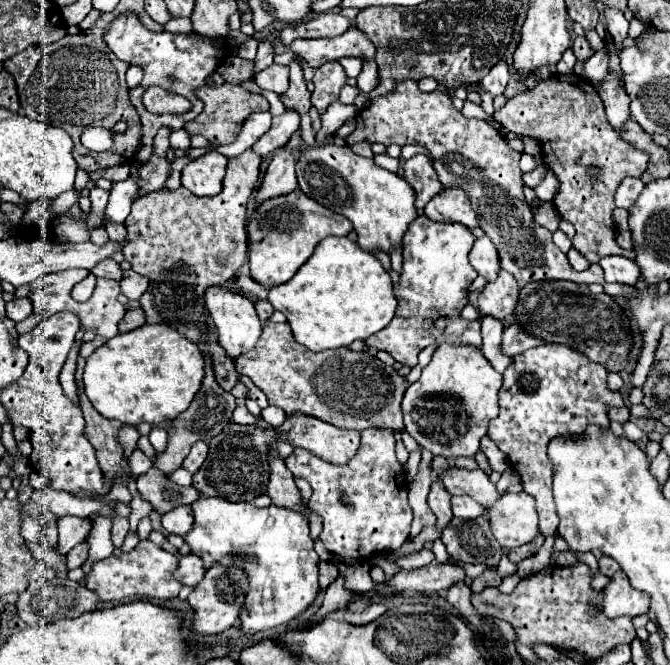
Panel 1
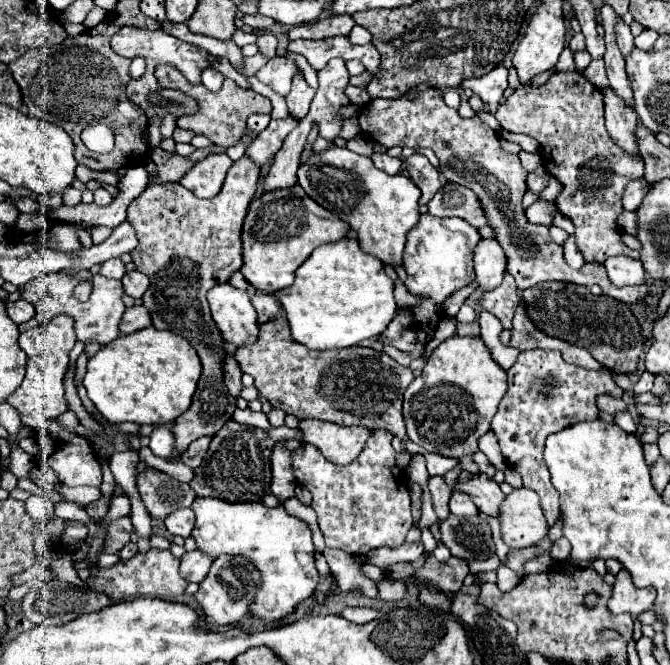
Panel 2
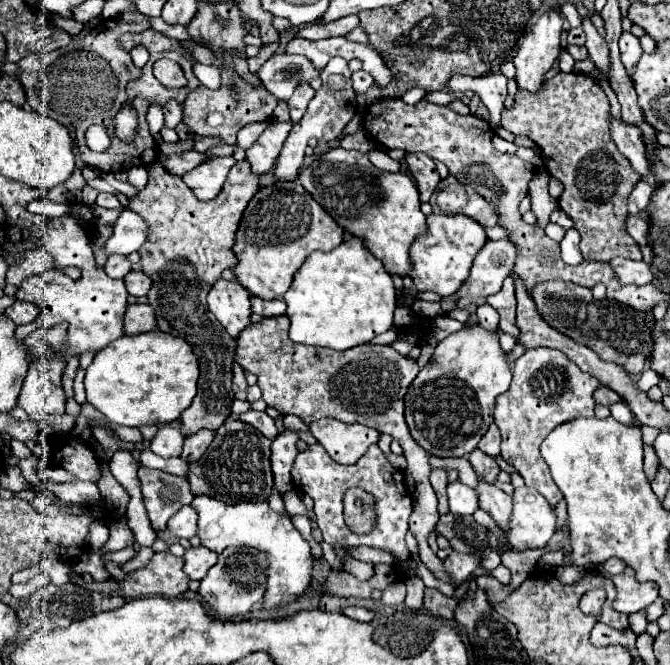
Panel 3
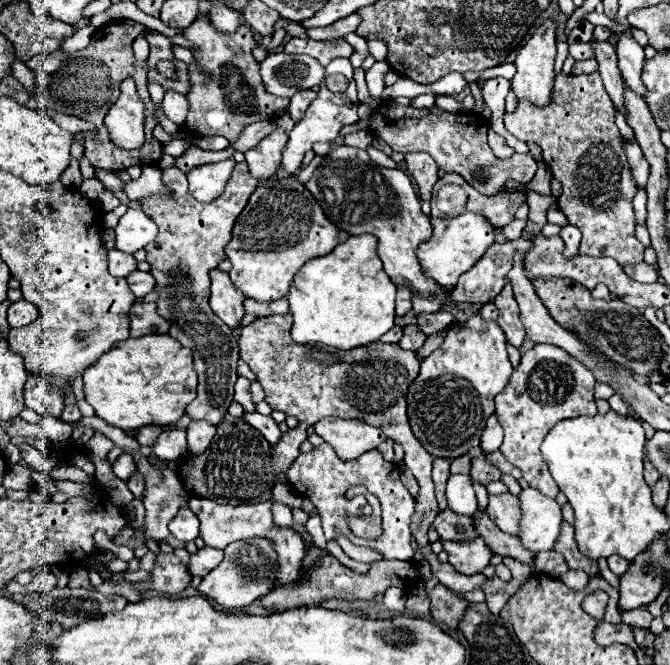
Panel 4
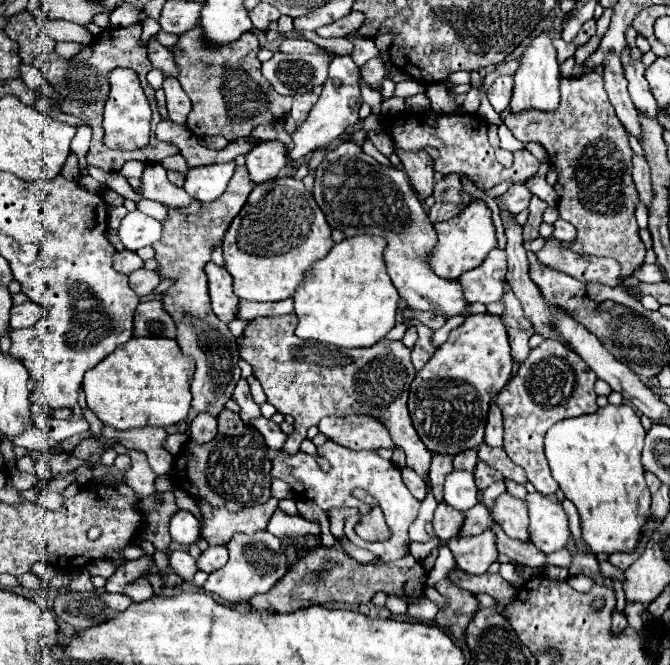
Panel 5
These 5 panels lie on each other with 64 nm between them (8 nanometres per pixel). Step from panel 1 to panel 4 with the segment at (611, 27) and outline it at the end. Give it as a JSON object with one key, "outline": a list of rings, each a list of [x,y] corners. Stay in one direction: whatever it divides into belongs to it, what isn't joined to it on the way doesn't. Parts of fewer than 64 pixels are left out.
{"outline":[[[622,36],[620,46],[616,46],[616,52],[618,52],[618,62],[620,62],[618,66],[622,70],[626,86],[634,94],[644,98],[644,82],[640,80],[642,66],[644,66],[644,48],[638,46],[634,38]]]}

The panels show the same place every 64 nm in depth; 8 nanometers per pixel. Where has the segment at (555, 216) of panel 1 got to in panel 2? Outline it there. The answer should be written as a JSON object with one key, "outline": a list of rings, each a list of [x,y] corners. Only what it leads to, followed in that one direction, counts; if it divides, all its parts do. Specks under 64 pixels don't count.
{"outline":[[[540,199],[531,205],[525,214],[530,223],[544,225],[549,228],[553,223],[556,212],[557,208],[554,203]]]}

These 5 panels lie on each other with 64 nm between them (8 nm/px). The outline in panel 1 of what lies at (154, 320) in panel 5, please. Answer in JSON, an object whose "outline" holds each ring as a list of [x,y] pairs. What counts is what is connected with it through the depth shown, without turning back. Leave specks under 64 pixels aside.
{"outline":[[[130,308],[124,318],[120,320],[118,324],[118,330],[120,332],[130,332],[130,330],[136,330],[140,326],[146,324],[146,316],[144,316],[144,310],[142,308]]]}

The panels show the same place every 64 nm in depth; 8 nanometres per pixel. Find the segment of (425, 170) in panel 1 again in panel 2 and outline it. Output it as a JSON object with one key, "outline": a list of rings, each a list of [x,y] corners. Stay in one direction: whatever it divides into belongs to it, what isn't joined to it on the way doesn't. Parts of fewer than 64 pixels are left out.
{"outline":[[[412,154],[410,158],[406,158],[406,170],[412,182],[422,190],[420,204],[428,204],[432,196],[438,192],[438,188],[442,186],[440,174],[436,172],[436,168],[428,162],[424,154]]]}

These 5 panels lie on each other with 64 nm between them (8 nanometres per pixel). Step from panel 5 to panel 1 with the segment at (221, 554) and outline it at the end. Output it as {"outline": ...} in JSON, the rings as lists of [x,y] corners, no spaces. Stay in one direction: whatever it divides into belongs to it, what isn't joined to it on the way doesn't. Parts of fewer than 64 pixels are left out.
{"outline":[[[186,554],[180,558],[178,570],[176,570],[176,580],[180,580],[184,586],[196,586],[206,574],[206,568],[196,554]]]}

